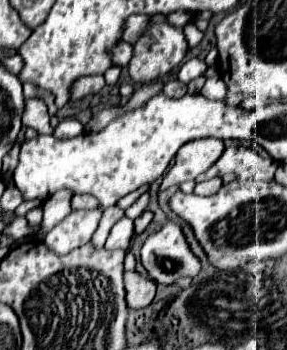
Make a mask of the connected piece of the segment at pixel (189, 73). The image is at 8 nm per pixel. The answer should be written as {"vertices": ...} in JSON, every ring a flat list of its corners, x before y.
{"vertices":[[192,58,192,60,188,60,188,62,182,64,182,68,178,72,178,80,184,82,184,84,188,84,190,80,202,76,204,72,206,72,206,64,202,60,198,60,198,58]]}

